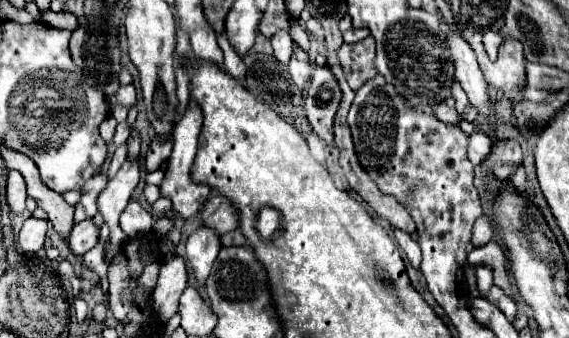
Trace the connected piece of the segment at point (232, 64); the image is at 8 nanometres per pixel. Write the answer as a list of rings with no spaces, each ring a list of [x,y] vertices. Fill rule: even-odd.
[[[225,33],[217,35],[217,39],[219,39],[219,47],[221,47],[223,53],[225,53],[225,71],[227,71],[229,75],[237,77],[239,81],[243,81],[243,77],[245,77],[245,65],[243,65],[243,61],[241,61],[241,57],[233,51],[233,47],[229,45]]]

